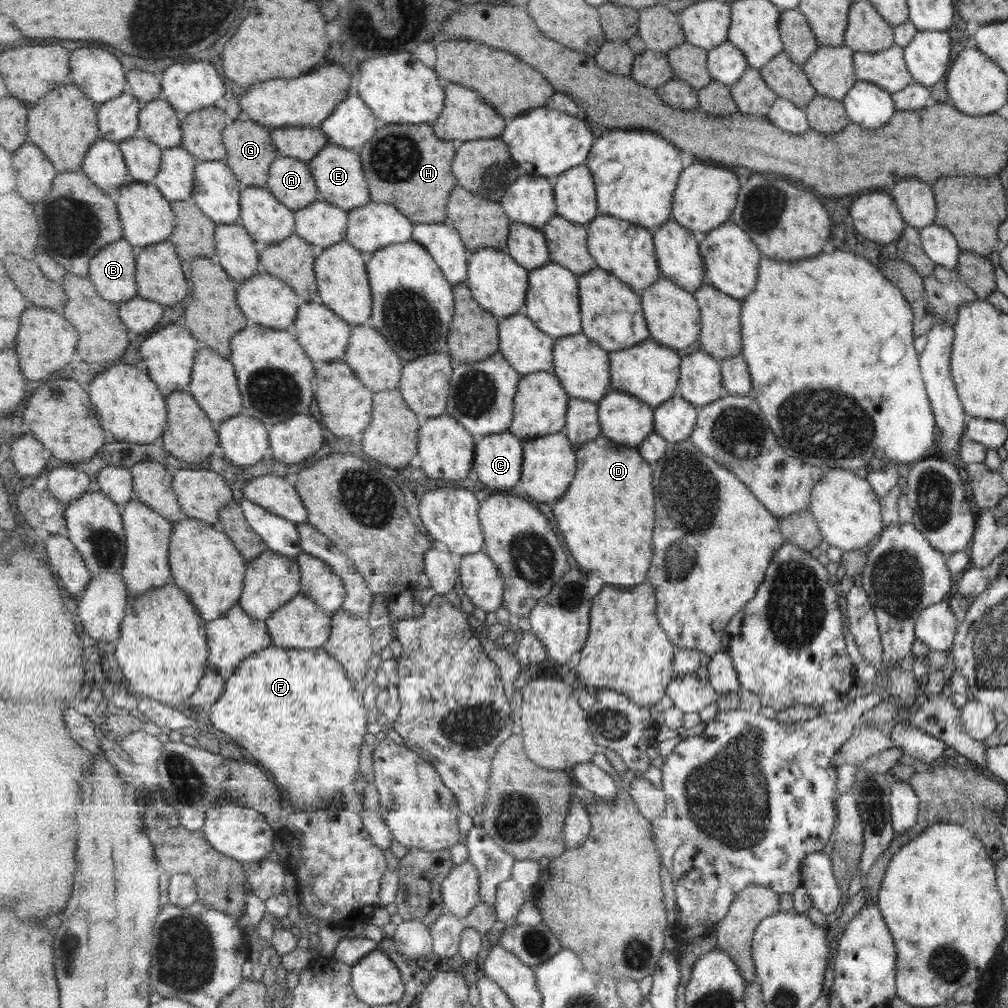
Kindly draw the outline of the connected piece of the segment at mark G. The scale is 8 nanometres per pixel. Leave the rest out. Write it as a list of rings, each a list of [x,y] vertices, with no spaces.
[[[237,120],[233,126],[225,130],[225,146],[229,146],[229,155],[225,160],[236,177],[248,186],[265,187],[268,184],[272,162],[281,156],[272,141],[272,133],[267,127],[255,120],[241,122]]]

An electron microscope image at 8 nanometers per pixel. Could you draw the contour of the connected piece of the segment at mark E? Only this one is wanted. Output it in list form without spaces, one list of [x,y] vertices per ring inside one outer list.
[[[330,143],[320,150],[320,153],[309,162],[309,165],[316,179],[317,188],[321,192],[321,199],[333,203],[343,210],[356,209],[371,202],[372,195],[369,190],[368,177],[355,150],[351,152],[351,150],[341,148],[340,145]]]

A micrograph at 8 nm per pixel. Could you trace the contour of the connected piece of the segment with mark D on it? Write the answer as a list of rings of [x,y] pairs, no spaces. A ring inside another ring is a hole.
[[[604,436],[576,449],[577,478],[571,490],[555,504],[559,530],[573,558],[589,572],[599,572],[605,584],[640,585],[653,560],[655,488],[653,466],[636,449]]]

